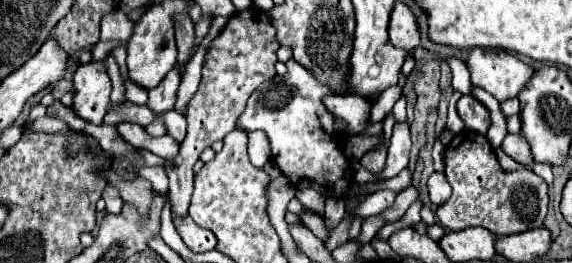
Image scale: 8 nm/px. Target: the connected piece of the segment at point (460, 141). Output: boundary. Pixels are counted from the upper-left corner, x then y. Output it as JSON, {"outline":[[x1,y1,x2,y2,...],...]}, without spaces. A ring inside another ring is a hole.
{"outline":[[462,130,446,146,446,178,452,186,452,196,436,208,436,218,446,230,464,230,482,226,498,236,518,234,540,228,548,210,548,186,532,170,504,172,486,136]]}

